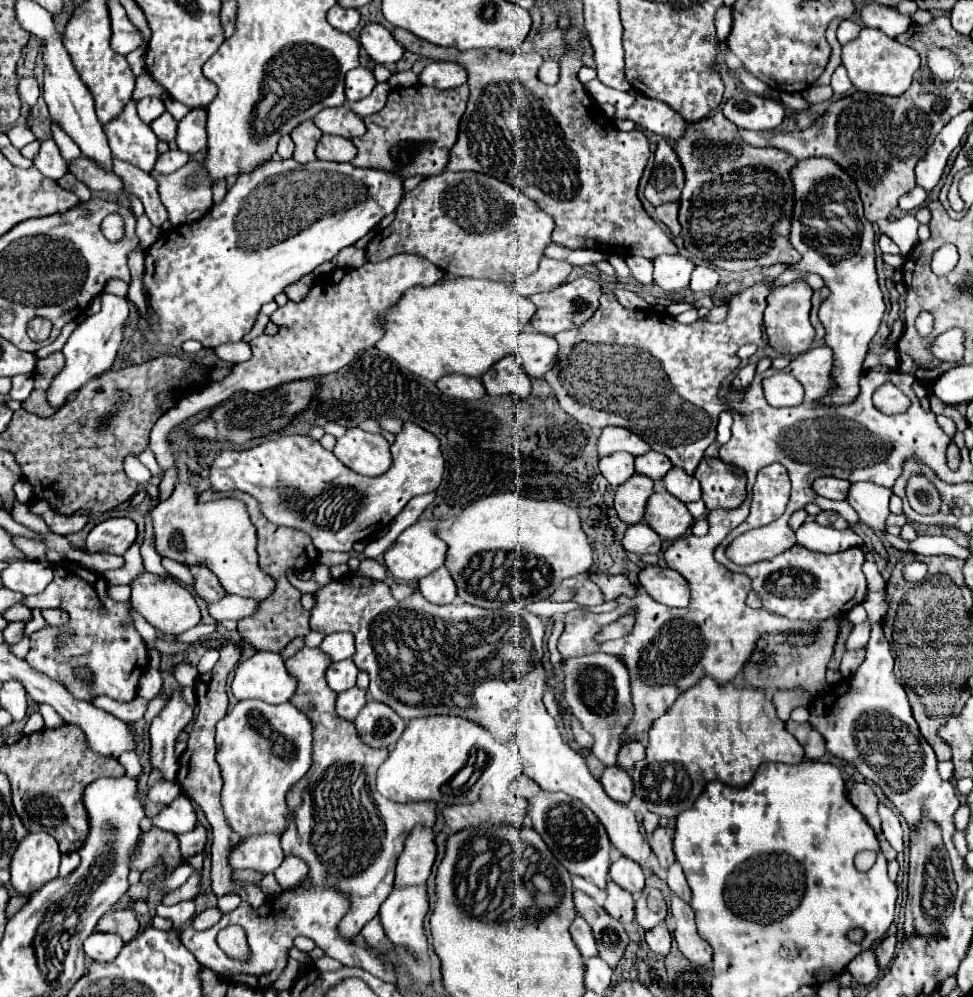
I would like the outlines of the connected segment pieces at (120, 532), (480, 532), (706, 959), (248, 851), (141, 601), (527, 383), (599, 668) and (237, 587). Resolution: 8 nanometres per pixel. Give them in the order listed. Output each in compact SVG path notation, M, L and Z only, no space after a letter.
M108 518L94 526L86 538L86 548L92 552L108 552L122 556L136 540L136 522L130 518Z
M516 492L494 494L494 496L474 502L472 506L466 506L460 512L460 516L452 520L450 528L440 526L436 534L448 544L446 568L456 582L458 596L464 602L476 604L482 608L490 608L490 600L476 598L474 594L470 594L466 588L466 580L462 578L462 572L470 564L474 554L482 554L488 550L524 550L544 560L550 566L550 584L540 592L544 598L548 598L564 578L584 574L594 564L592 546L580 526L580 518L576 510L572 510L570 506L558 500L540 502L540 500L524 498Z
M672 898L672 916L676 920L676 930L674 930L674 938L678 942L680 952L694 964L706 966L712 962L712 946L702 940L696 932L696 924L694 924L694 910L690 908L690 904L686 904L680 898Z
M262 834L260 838L244 838L242 846L234 848L230 854L230 866L234 870L248 868L262 876L272 874L284 860L280 848L280 838L274 834Z
M144 572L130 586L132 586L132 598L130 598L132 606L162 634L176 636L200 622L200 608L194 600L194 594L190 590L186 590L184 586L180 586L178 582L174 582L172 578Z
M516 356L502 358L492 366L484 376L482 384L490 396L504 396L512 394L520 400L524 400L532 392L532 380L524 372L520 360Z
M588 654L580 658L572 658L562 662L564 678L564 700L574 716L582 722L584 730L588 730L596 738L596 746L592 754L604 766L616 766L616 754L622 744L622 732L632 718L632 702L630 702L630 686L628 686L628 670L624 670L618 658L610 658L608 654Z
M176 484L170 498L162 500L152 512L156 534L156 548L162 556L182 564L204 564L218 578L228 594L264 600L274 592L274 578L262 572L256 552L256 528L248 518L246 506L234 498L198 504L196 488L190 484Z

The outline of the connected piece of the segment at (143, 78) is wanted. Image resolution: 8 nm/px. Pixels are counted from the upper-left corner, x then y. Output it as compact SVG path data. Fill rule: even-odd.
M140 74L138 78L136 78L136 88L134 88L134 94L132 94L132 98L134 98L134 102L138 102L138 100L142 100L144 96L150 96L150 94L154 94L154 96L158 96L160 100L166 100L168 98L168 92L150 76L150 74Z

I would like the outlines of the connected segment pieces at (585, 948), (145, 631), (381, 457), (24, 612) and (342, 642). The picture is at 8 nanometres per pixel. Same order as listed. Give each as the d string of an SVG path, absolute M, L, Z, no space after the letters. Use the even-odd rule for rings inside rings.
M576 916L572 926L570 926L570 934L578 946L578 950L582 952L584 958L592 958L598 954L596 950L596 942L594 942L594 936L592 936L592 930L588 926L588 922L582 918L582 916Z
M130 606L130 614L132 614L132 618L134 618L134 622L136 622L136 630L140 630L140 636L144 638L144 642L150 642L150 650L152 650L152 644L154 644L154 640L156 640L156 630Z
M348 428L348 432L338 438L334 454L348 468L364 476L382 476L392 466L390 444L382 434L364 432L362 428Z
M18 603L9 608L3 616L8 622L27 622L31 620L31 610L29 610L26 606Z
M340 632L340 634L330 634L322 640L322 644L318 646L324 654L330 656L332 662L344 660L344 658L352 658L356 648L354 648L354 638L348 632Z

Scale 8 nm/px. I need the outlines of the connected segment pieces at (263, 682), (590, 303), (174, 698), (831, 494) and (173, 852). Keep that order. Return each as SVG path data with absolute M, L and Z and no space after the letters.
M256 652L236 668L230 688L238 700L258 698L268 704L282 704L292 698L296 678L286 670L280 654Z
M580 276L572 282L564 282L562 286L550 290L550 292L540 292L540 294L532 294L530 300L536 304L536 314L532 316L530 324L536 332L542 332L542 334L548 334L548 336L554 336L562 330L568 330L568 328L574 328L574 326L580 326L584 324L586 320L592 318L592 314L598 310L598 298L600 298L602 290L600 290L600 284L588 276Z
M176 688L166 706L162 708L162 712L150 724L150 762L168 780L174 780L178 774L180 764L178 756L174 754L174 744L184 726L192 720L192 716L194 710L182 698L182 688Z
M824 476L814 480L814 490L830 500L846 500L848 492L850 492L850 482L848 480L840 480L834 476Z
M152 828L150 832L144 832L140 836L140 846L138 852L132 854L130 858L130 868L144 872L152 868L154 862L164 864L166 872L176 868L182 862L176 834L160 828Z

